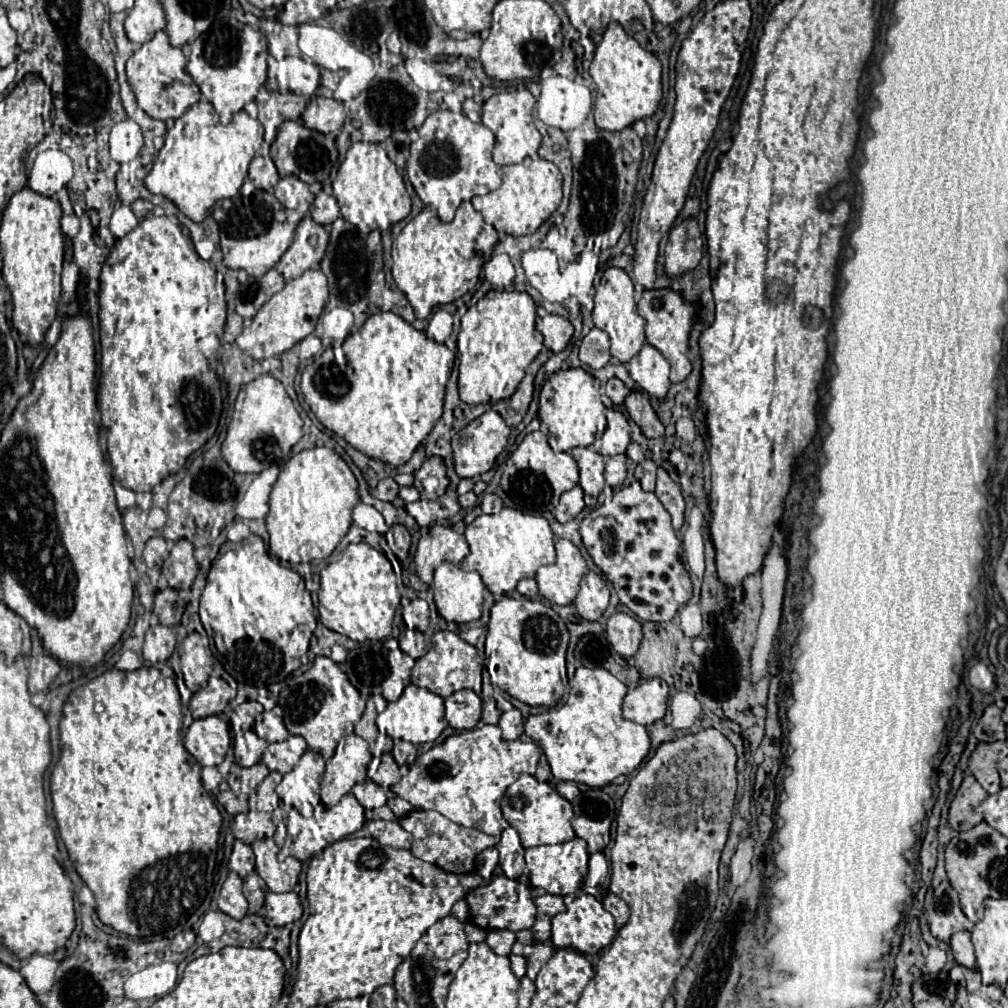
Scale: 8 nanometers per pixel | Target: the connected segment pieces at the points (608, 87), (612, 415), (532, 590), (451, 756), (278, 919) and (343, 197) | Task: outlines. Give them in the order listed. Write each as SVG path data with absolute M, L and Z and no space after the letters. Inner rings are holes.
M612 22L606 28L604 38L594 52L590 76L598 90L594 118L596 126L602 130L624 130L636 120L648 118L658 110L662 100L662 64L656 54L648 52L632 36L628 36L618 22Z
M608 410L608 426L606 432L600 438L600 454L602 456L616 456L624 454L626 446L630 444L630 426L628 420L624 418L622 412L618 410Z
M528 578L528 580L520 580L516 590L526 596L526 598L536 598L538 596L538 588L536 588L536 580L534 578Z
M482 726L464 734L454 734L418 756L410 772L392 786L392 792L408 800L416 810L436 810L460 826L496 836L508 826L500 812L504 792L520 774L536 774L540 756L542 748L538 744L522 740L506 742L498 726Z
M268 892L264 910L266 910L264 918L266 918L268 926L286 926L290 922L300 920L300 916L302 916L300 898L296 892L286 892L286 894Z
M352 144L344 162L338 168L338 176L332 182L332 188L340 204L342 218L362 232L388 230L410 214L410 196L404 188L404 180L380 144Z

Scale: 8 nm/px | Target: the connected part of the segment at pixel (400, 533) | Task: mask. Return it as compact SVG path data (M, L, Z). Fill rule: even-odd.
M396 524L389 528L386 532L386 541L395 554L395 556L402 562L409 554L412 540L408 529L400 524Z

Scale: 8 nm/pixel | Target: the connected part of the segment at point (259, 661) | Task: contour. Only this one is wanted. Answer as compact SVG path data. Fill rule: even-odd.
M252 534L238 544L226 542L220 548L218 558L212 562L207 580L200 598L199 617L209 638L213 638L218 652L224 655L228 650L224 668L236 682L262 688L274 682L282 682L300 668L302 656L308 652L308 642L316 628L312 598L304 588L304 578L292 568L284 568L278 560L270 558L260 536Z

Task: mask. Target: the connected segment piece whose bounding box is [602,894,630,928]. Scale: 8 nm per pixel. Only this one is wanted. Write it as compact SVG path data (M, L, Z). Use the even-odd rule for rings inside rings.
M608 894L602 904L604 904L604 908L616 918L616 926L618 926L618 928L622 928L622 926L628 922L628 918L630 918L630 908L628 908L628 904L626 904L622 898L618 898L616 894Z

